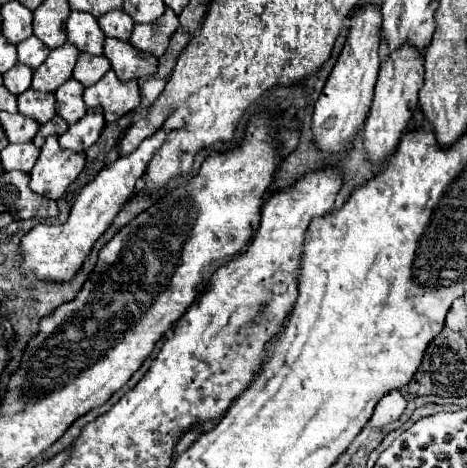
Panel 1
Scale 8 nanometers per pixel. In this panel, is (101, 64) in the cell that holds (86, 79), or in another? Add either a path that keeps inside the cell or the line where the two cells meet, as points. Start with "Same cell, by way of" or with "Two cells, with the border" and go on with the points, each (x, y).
Same cell, by way of (94, 75)

